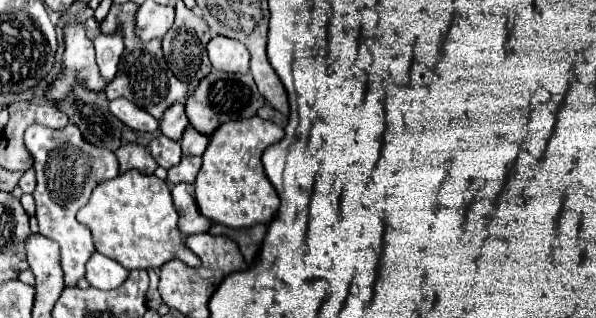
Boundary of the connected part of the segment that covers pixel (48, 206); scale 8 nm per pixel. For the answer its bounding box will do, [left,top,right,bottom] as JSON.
[25,124,119,286]

